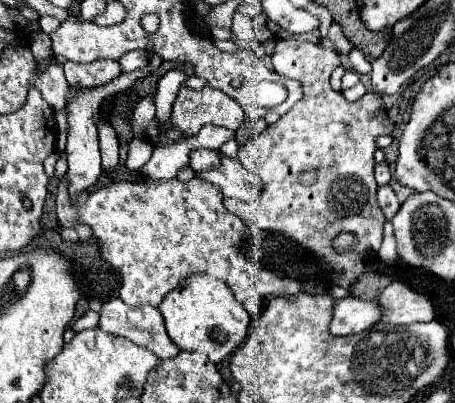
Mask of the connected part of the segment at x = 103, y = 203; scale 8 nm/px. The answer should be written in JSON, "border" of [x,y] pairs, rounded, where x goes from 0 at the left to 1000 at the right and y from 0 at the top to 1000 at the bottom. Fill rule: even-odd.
{"border":[[[431,437],[413,452],[391,442],[316,442],[312,452],[255,442],[237,462],[202,476],[189,471],[167,496],[149,486],[149,452],[136,442],[123,481],[123,531],[141,566],[167,556],[202,566],[220,640],[264,680],[259,739],[286,759],[352,759],[360,734],[422,680],[457,680],[501,705],[523,749],[541,744],[536,764],[554,789],[571,789],[580,774],[582,739],[646,734],[664,720],[655,695],[602,685],[536,630],[532,610],[549,561],[527,536],[492,521],[475,457]]]}

